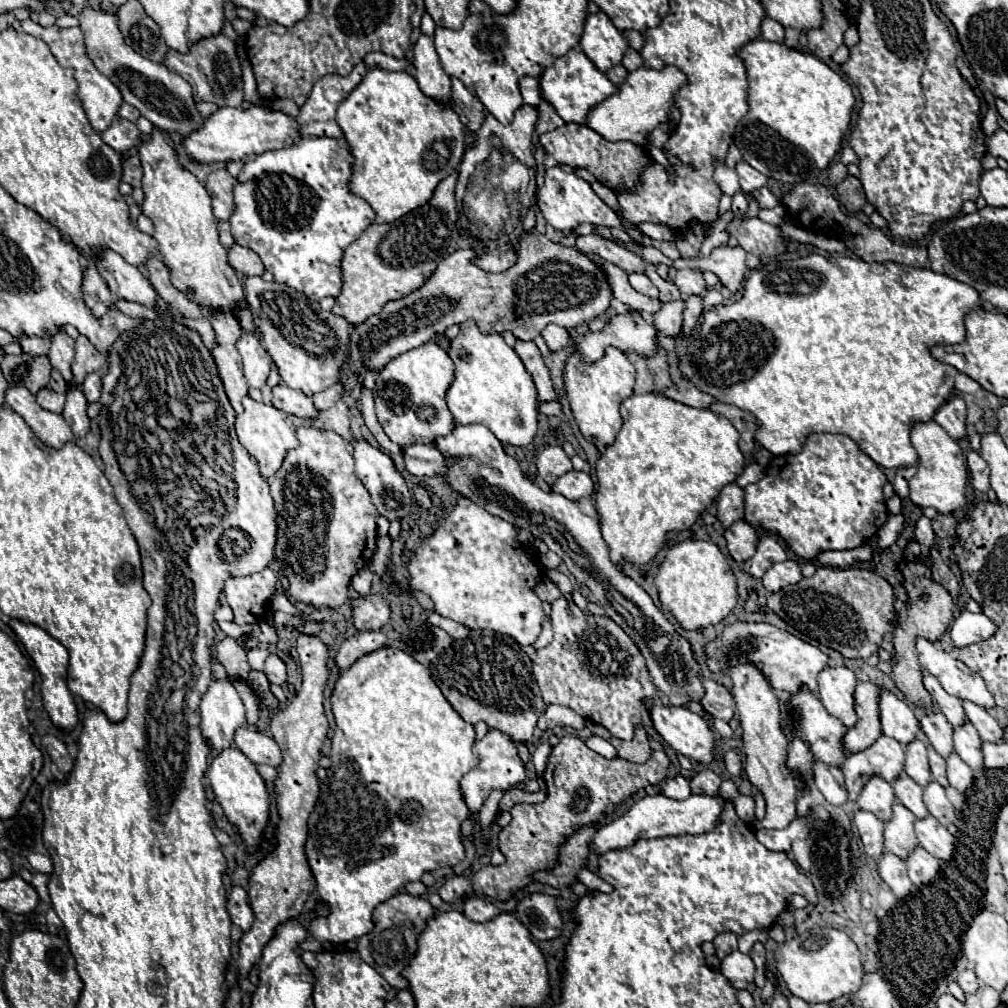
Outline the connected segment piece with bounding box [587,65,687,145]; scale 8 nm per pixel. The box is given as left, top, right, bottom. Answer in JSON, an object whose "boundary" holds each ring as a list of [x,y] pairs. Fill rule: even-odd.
{"boundary":[[[665,65],[663,69],[639,67],[627,75],[625,83],[619,85],[615,95],[607,97],[589,113],[587,125],[609,141],[633,141],[645,145],[645,133],[651,133],[659,123],[669,119],[669,109],[675,103],[675,95],[685,85],[687,75],[675,65]]]}

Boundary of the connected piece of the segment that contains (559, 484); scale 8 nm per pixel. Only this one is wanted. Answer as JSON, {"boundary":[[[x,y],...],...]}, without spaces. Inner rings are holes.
{"boundary":[[[569,471],[563,477],[559,477],[553,487],[555,493],[571,499],[571,501],[579,501],[581,497],[591,497],[595,491],[593,479],[589,473],[585,471]]]}

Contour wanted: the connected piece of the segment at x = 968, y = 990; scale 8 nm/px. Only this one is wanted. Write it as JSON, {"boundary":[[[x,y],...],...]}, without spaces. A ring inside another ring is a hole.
{"boundary":[[[964,970],[958,973],[957,983],[966,994],[974,994],[973,989],[978,989],[978,981],[973,981],[973,977],[977,979],[974,971]]]}

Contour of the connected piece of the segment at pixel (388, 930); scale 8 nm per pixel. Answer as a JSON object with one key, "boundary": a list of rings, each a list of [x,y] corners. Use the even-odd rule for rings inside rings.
{"boundary":[[[397,893],[383,905],[375,909],[375,929],[357,939],[357,951],[365,963],[369,963],[381,977],[395,989],[407,989],[409,983],[401,975],[401,971],[409,965],[409,961],[417,953],[417,937],[425,931],[427,919],[433,917],[435,911],[423,897],[413,897],[409,893]]]}

